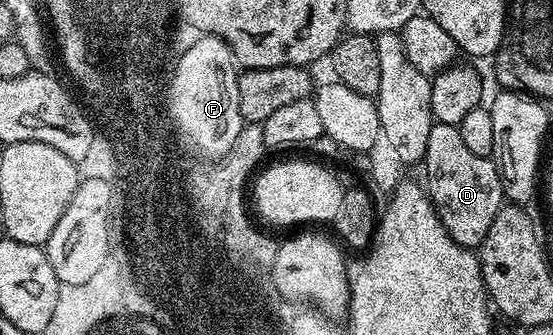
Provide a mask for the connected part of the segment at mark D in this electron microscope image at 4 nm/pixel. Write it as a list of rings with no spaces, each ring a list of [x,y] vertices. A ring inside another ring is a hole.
[[[435,122],[429,132],[429,148],[425,148],[421,169],[427,173],[427,182],[425,181],[427,197],[434,204],[441,224],[447,229],[449,236],[453,236],[453,240],[462,246],[479,247],[489,233],[489,227],[493,225],[493,216],[497,216],[499,209],[505,205],[503,179],[499,177],[498,166],[491,158],[476,156],[473,152],[469,152],[469,148],[461,141],[458,125]]]

